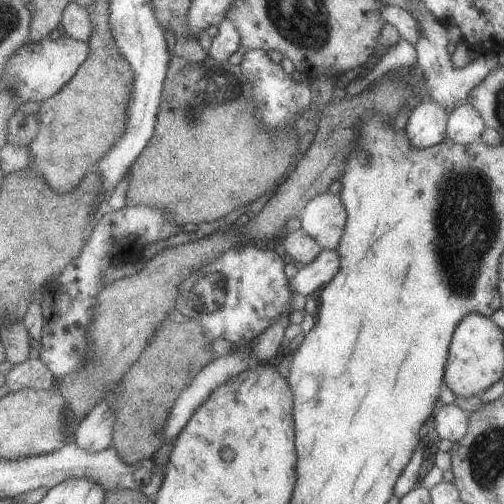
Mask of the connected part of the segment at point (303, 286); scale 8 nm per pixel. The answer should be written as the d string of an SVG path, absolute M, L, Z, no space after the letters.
M322 249L314 262L299 267L296 276L289 280L290 290L304 296L316 296L322 286L326 286L334 278L334 274L338 272L338 264L340 262L337 249Z

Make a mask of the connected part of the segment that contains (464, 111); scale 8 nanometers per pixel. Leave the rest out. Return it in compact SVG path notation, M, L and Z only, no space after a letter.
M470 103L458 105L451 113L447 122L447 137L456 144L475 143L486 128L480 112Z

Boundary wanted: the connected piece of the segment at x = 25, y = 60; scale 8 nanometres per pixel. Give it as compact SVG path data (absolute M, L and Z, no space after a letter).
M48 36L38 42L29 41L10 59L8 66L6 66L5 75L2 76L2 86L16 92L21 105L29 102L43 104L53 96L60 94L64 87L72 82L89 54L90 47L87 42L76 40L70 36L56 40Z

